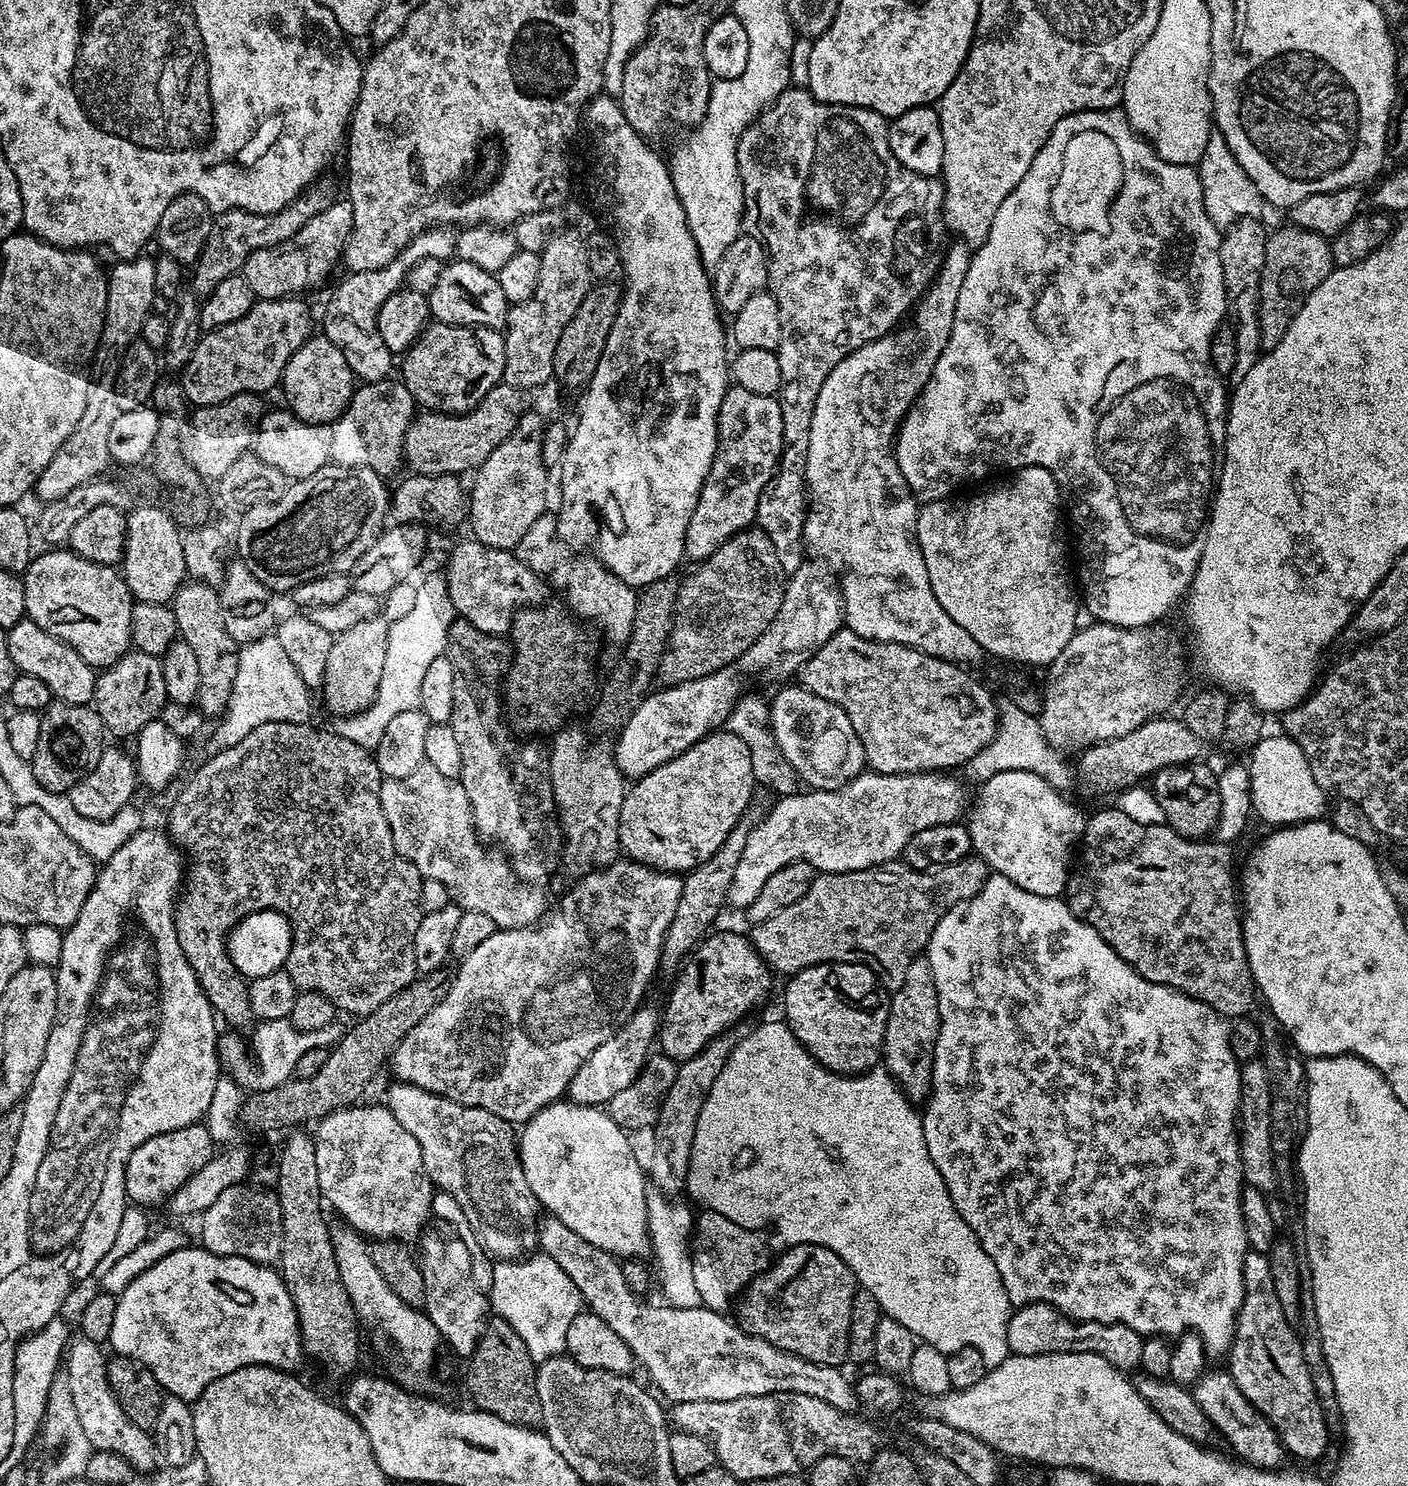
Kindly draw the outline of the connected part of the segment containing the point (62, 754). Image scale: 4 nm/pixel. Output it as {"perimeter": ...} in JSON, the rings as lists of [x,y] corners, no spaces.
{"perimeter":[[[53,702],[44,709],[38,730],[38,750],[30,767],[34,778],[47,792],[67,794],[98,762],[106,747],[106,729],[95,707],[88,704]]]}

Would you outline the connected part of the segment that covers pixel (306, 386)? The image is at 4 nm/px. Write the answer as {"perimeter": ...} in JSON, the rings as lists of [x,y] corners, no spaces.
{"perimeter":[[[313,334],[307,342],[290,358],[284,371],[282,389],[288,399],[287,407],[299,420],[311,424],[332,424],[348,408],[354,391],[354,377],[342,350],[334,346],[327,336]]]}

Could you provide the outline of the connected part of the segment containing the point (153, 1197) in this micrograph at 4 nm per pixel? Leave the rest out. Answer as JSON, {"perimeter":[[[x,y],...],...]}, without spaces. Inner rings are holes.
{"perimeter":[[[197,1122],[173,1132],[163,1132],[138,1146],[128,1155],[124,1167],[124,1195],[133,1205],[149,1206],[172,1199],[187,1180],[194,1178],[214,1155],[214,1143],[207,1127]]]}

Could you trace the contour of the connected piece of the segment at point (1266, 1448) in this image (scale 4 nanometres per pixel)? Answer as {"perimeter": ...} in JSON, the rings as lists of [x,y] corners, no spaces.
{"perimeter":[[[1205,1371],[1200,1381],[1191,1389],[1192,1397],[1202,1406],[1206,1418],[1210,1418],[1213,1429],[1224,1435],[1224,1440],[1233,1448],[1235,1455],[1245,1464],[1254,1464],[1258,1468],[1276,1470],[1286,1457],[1286,1449],[1280,1443],[1280,1436],[1273,1430],[1272,1424],[1259,1412],[1252,1403],[1238,1390],[1238,1386],[1232,1380],[1231,1372]]]}

